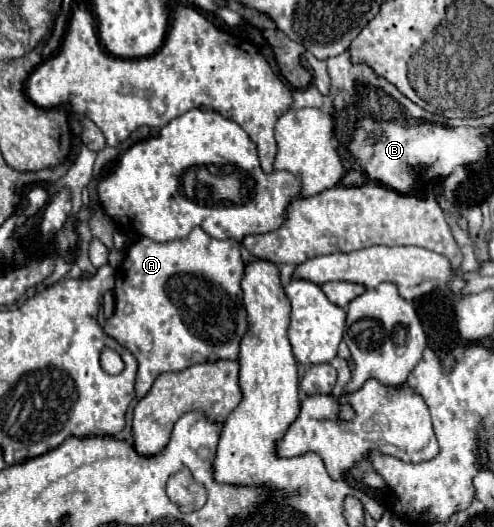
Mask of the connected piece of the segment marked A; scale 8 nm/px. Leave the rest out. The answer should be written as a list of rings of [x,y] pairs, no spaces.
[[[194,228],[184,240],[166,244],[142,238],[126,250],[122,264],[116,270],[116,308],[114,316],[104,324],[104,332],[118,344],[128,348],[138,362],[136,396],[142,398],[156,376],[162,372],[186,370],[192,364],[214,360],[236,360],[240,340],[246,334],[246,310],[242,306],[240,280],[244,276],[244,260],[240,256],[240,242],[216,240],[204,230]]]

